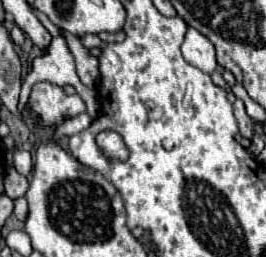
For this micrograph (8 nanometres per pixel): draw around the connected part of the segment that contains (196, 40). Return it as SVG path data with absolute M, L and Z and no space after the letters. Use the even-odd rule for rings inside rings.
M188 28L186 40L182 44L182 54L192 66L196 66L196 68L200 68L200 70L204 70L208 74L214 72L214 68L216 68L212 42L194 28Z

